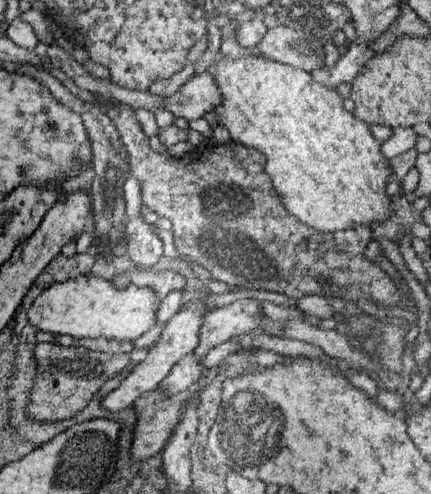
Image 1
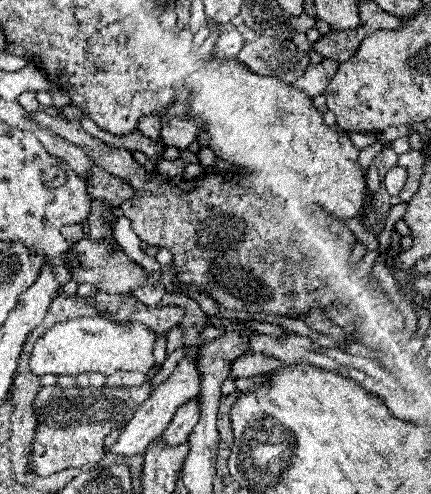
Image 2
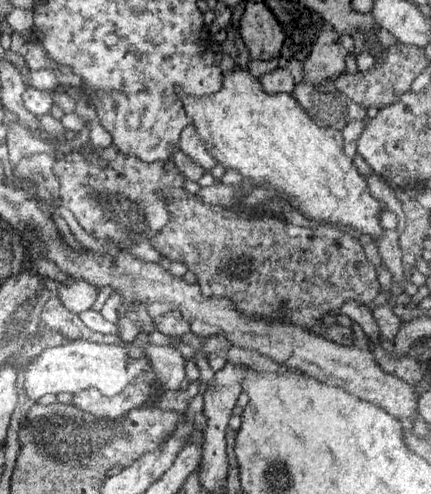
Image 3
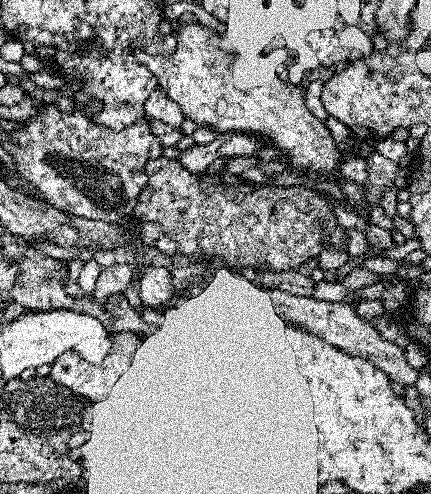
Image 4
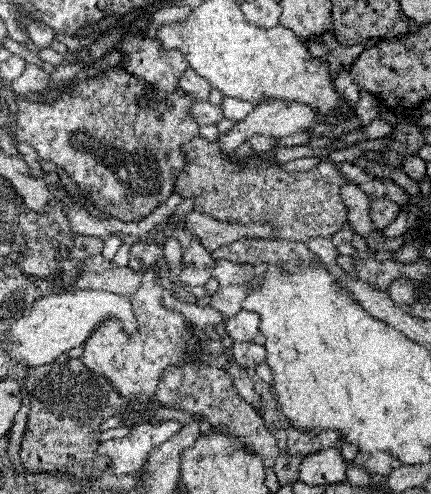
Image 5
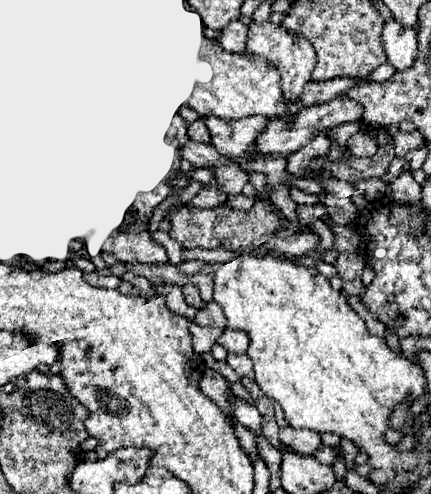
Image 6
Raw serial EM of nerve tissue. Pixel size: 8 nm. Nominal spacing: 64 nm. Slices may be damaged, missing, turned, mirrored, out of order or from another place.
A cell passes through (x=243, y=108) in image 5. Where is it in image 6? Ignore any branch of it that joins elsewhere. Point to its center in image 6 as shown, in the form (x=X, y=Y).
(x=198, y=131)

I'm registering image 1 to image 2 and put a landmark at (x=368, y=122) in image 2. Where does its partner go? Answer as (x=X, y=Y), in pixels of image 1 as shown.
(x=389, y=119)

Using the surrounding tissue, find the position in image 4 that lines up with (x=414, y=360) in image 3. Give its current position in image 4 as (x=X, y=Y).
(x=393, y=313)

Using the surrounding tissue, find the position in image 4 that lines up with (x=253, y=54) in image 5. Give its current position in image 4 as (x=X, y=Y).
(x=225, y=76)

